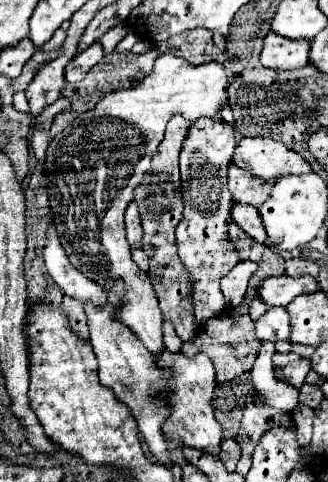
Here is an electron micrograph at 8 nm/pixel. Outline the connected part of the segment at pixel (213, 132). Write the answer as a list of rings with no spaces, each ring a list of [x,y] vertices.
[[[196,120],[190,126],[180,152],[184,214],[176,226],[176,246],[184,268],[190,270],[188,282],[192,286],[192,304],[198,324],[224,312],[224,298],[218,282],[240,260],[236,248],[228,240],[234,200],[226,186],[226,170],[236,148],[234,134],[234,128],[224,120]]]

